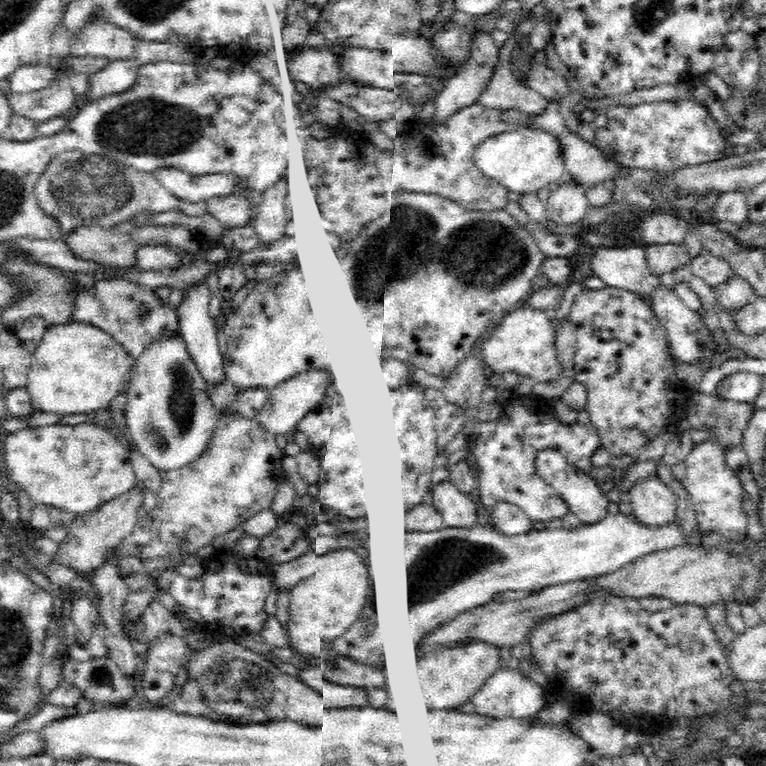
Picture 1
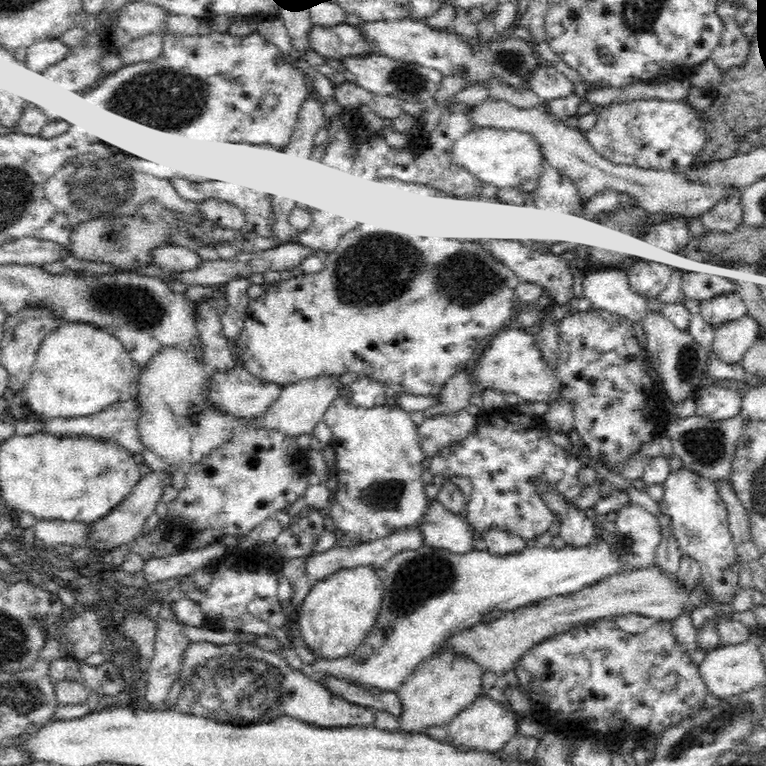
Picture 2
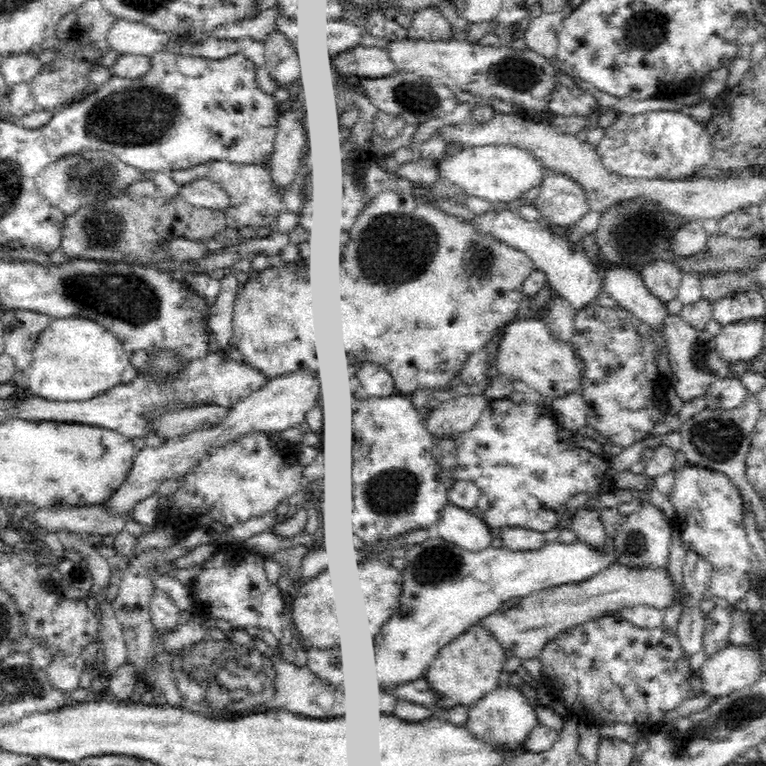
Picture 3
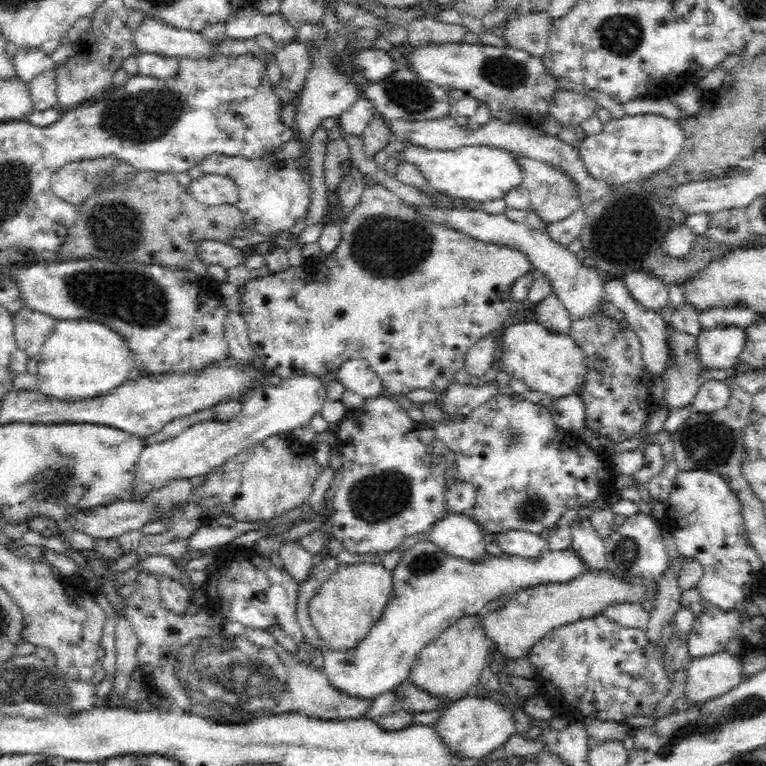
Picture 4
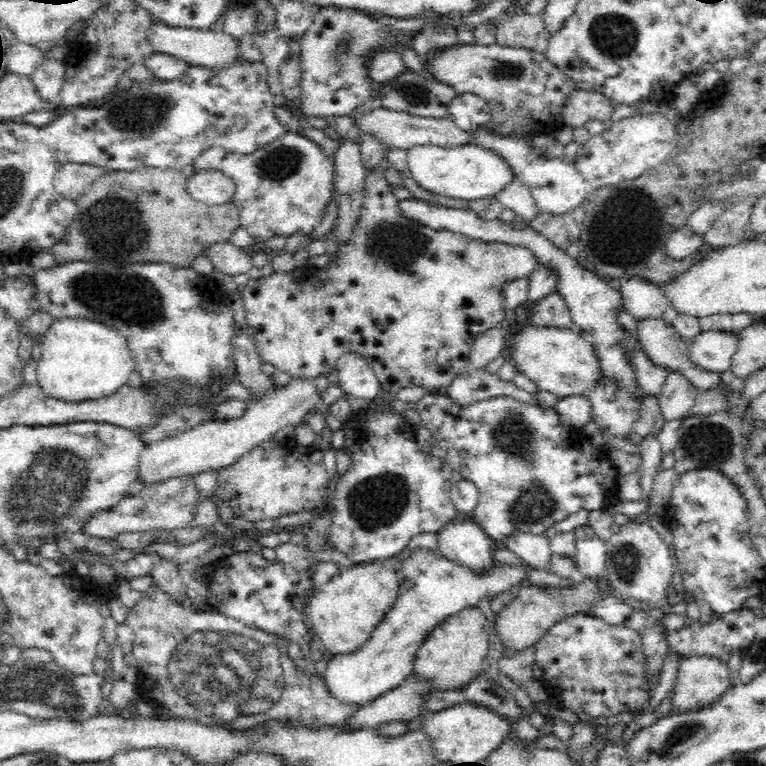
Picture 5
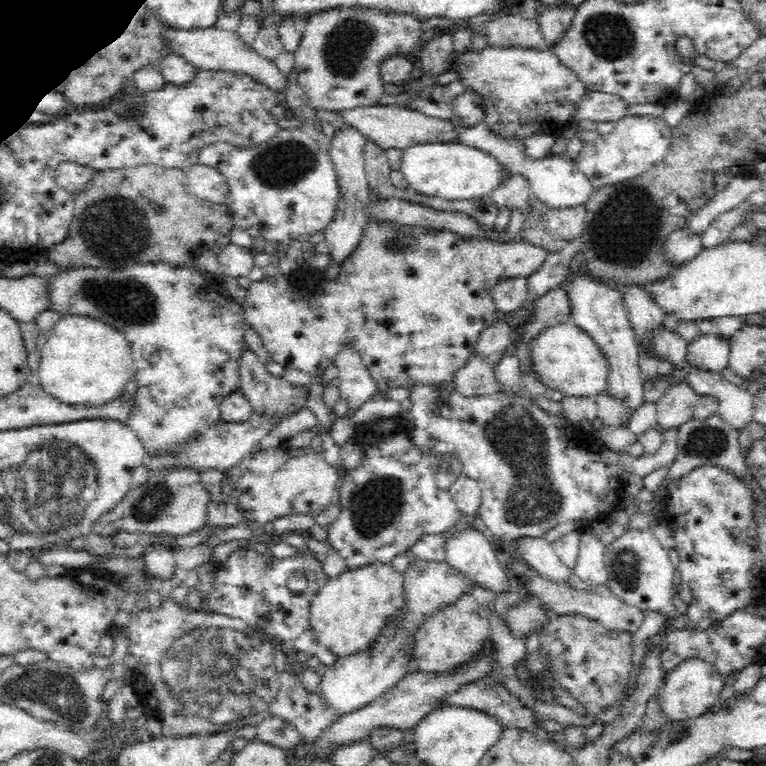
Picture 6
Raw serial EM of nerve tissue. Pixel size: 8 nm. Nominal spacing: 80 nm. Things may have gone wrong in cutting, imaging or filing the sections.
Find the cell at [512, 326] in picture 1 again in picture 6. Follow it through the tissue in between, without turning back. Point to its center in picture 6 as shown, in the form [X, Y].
[565, 356]

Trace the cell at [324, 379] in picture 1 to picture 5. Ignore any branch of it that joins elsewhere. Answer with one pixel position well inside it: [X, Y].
[216, 445]

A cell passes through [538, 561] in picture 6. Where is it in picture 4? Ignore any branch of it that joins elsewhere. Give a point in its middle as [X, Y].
[525, 545]

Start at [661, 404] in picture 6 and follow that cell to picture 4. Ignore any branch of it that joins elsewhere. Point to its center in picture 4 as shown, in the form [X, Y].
[682, 382]

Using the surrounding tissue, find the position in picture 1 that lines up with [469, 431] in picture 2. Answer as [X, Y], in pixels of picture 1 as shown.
[484, 413]

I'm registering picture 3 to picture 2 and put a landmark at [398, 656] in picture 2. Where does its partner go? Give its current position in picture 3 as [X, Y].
[419, 643]

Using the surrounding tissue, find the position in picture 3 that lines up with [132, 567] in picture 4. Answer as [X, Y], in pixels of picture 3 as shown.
[122, 568]

